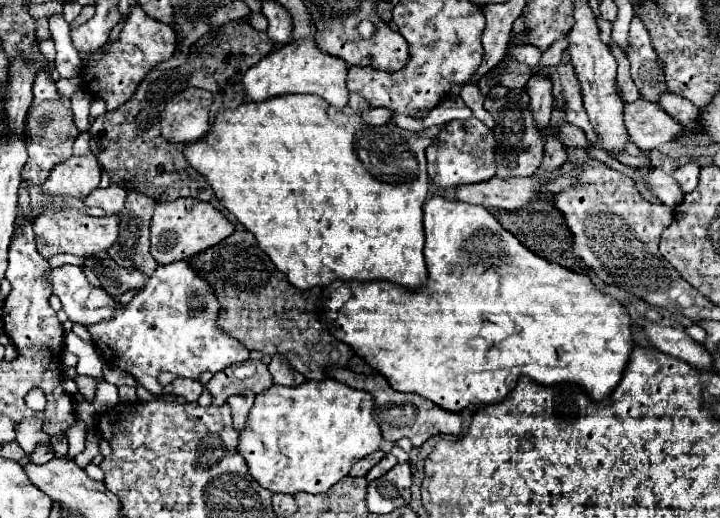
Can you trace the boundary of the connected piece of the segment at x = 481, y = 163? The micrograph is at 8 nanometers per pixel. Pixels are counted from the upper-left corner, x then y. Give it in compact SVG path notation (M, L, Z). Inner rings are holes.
M474 117L466 121L450 121L446 129L440 131L438 143L426 149L426 159L430 179L442 189L456 189L460 185L470 185L472 181L488 181L488 177L494 177L496 173L492 131Z

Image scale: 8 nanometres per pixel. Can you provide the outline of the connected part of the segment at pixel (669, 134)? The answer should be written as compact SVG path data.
M638 99L624 109L624 121L630 135L630 141L636 143L644 153L674 141L684 127L668 115L664 109L658 109L658 105Z

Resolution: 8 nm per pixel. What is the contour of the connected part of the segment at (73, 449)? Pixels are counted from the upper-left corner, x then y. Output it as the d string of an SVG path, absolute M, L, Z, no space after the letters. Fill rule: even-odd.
M76 421L76 425L72 425L68 431L66 431L66 439L68 439L68 445L70 445L70 449L68 449L68 455L70 457L76 457L78 453L82 453L84 451L84 437L86 437L86 425L84 425L84 421Z

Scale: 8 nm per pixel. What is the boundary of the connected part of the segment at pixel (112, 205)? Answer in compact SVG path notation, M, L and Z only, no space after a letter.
M110 185L106 189L94 189L94 193L90 193L90 197L84 201L84 205L88 207L102 207L106 211L106 215L116 215L124 209L124 201L126 201L126 191L118 185Z

